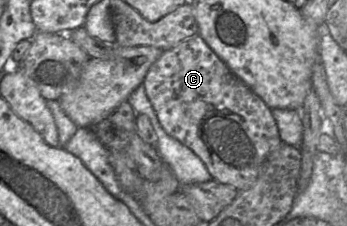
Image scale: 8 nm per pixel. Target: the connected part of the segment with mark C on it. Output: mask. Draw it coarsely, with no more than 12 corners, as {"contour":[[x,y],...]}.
{"contour":[[197,34],[144,87],[164,130],[238,192],[282,143]]}

